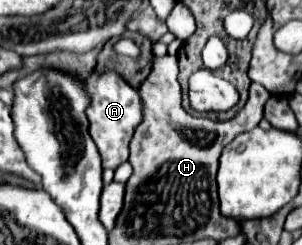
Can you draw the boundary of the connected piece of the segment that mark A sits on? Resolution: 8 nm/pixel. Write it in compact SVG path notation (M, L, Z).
M93 72L85 80L85 92L91 98L91 104L85 110L89 120L89 134L95 146L99 148L99 154L103 158L103 168L115 170L119 164L127 162L131 136L139 126L139 122L143 122L141 96L137 88L129 86L127 80L117 72Z

